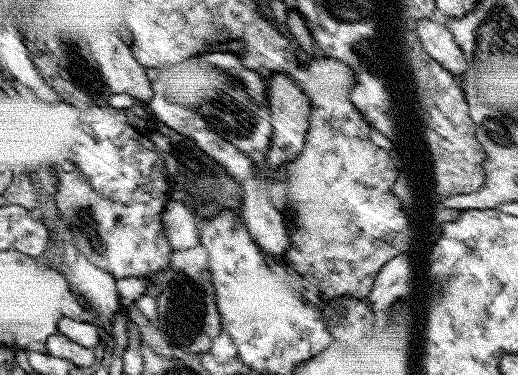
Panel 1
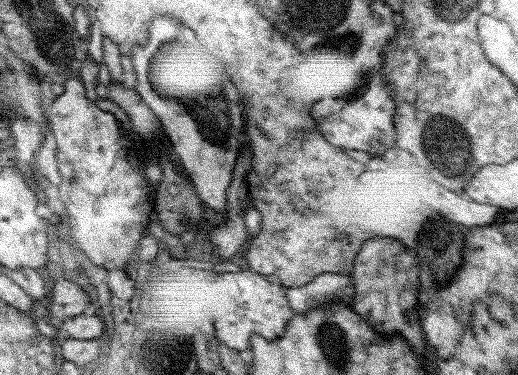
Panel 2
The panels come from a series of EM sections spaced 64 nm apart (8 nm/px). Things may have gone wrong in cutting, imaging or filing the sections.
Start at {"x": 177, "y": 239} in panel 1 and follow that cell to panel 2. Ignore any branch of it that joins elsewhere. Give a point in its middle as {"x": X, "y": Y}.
{"x": 148, "y": 249}

